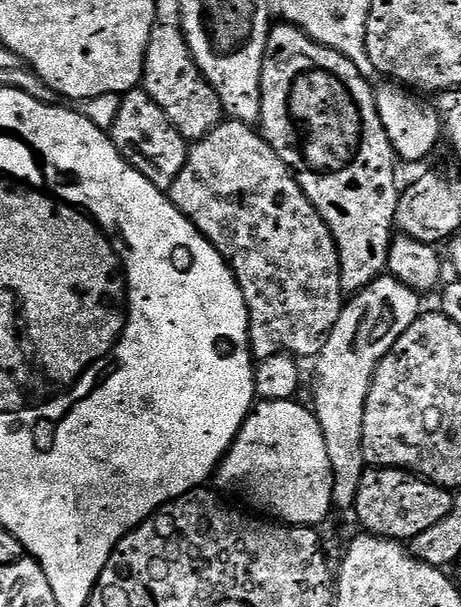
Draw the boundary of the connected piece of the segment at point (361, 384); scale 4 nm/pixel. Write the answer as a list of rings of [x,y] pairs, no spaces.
[[[391,274],[378,277],[341,308],[326,346],[322,346],[319,356],[315,357],[314,411],[326,442],[326,454],[330,454],[332,502],[337,509],[351,509],[355,505],[358,486],[366,471],[362,422],[366,418],[366,398],[370,394],[372,375],[394,342],[398,342],[422,315],[420,300],[421,293],[415,292],[411,284],[405,284]]]

